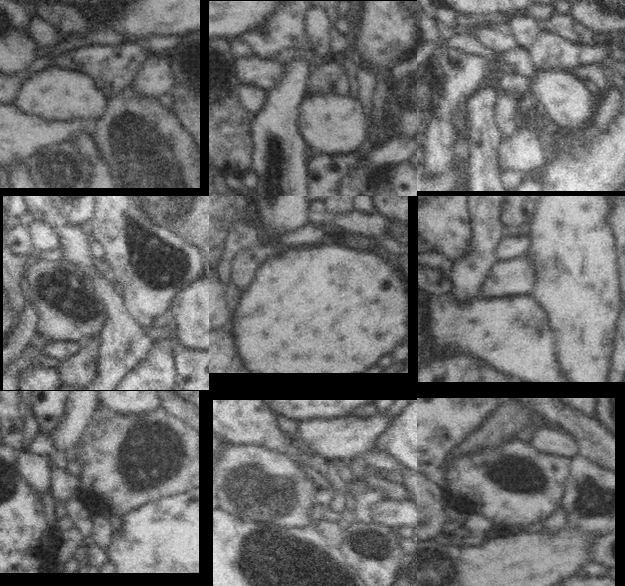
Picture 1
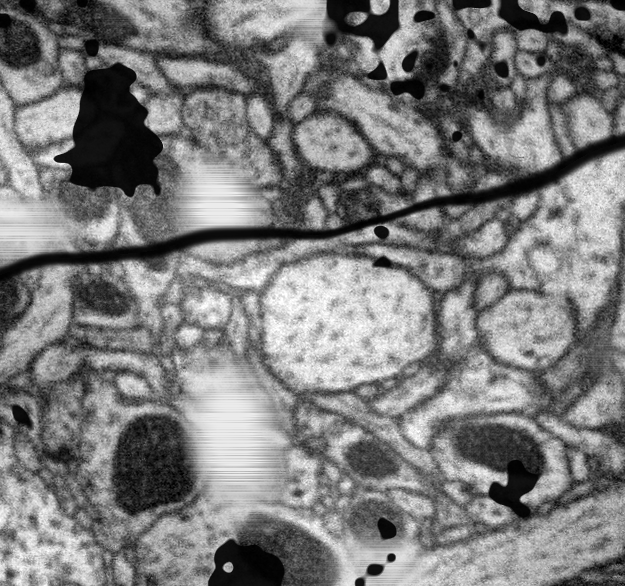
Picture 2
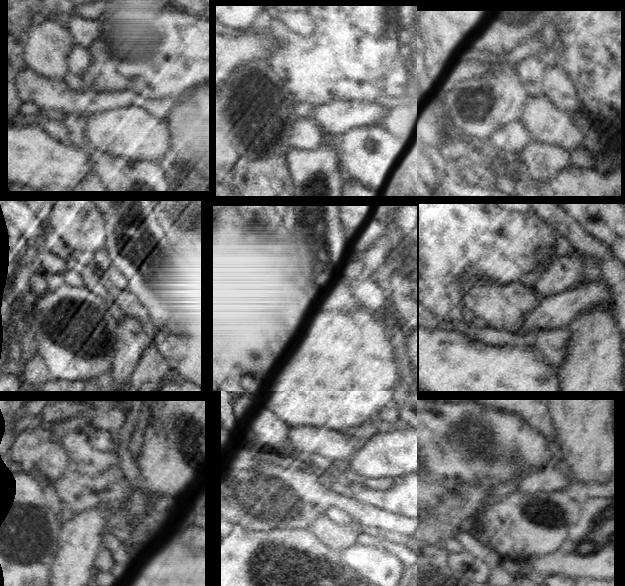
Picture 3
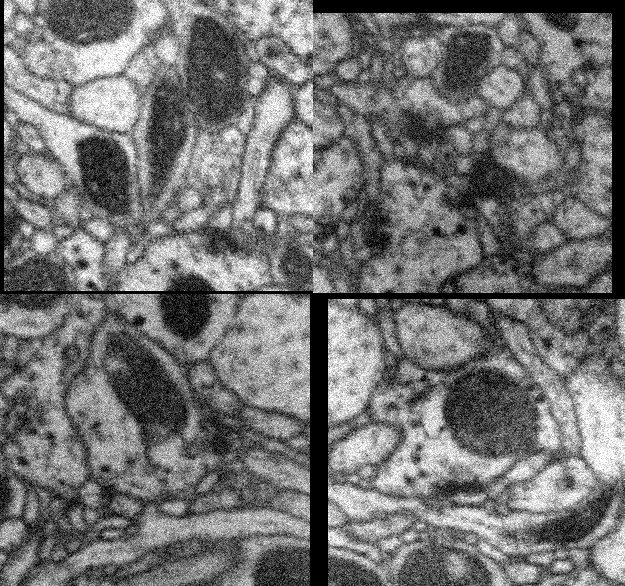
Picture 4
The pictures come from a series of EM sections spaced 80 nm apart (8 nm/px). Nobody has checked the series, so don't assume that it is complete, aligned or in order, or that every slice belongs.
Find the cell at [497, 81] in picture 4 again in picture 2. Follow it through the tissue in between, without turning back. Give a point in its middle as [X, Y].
[590, 127]

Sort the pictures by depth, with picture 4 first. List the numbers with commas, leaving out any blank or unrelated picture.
4, 3, 1, 2

